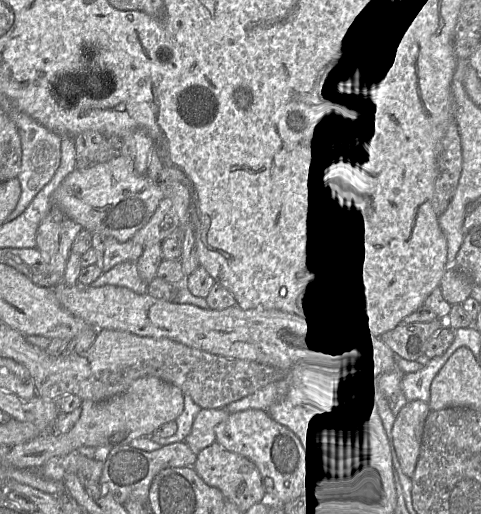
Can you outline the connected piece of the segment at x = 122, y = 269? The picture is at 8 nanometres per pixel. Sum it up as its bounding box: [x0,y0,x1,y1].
[90,261,147,294]

